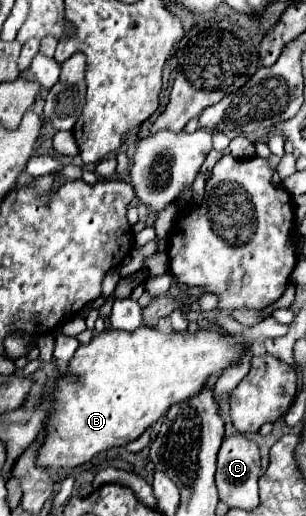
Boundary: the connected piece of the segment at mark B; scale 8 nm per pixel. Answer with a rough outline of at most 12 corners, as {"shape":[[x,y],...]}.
{"shape":[[107,329],[53,385],[39,465],[135,441],[247,347]]}

